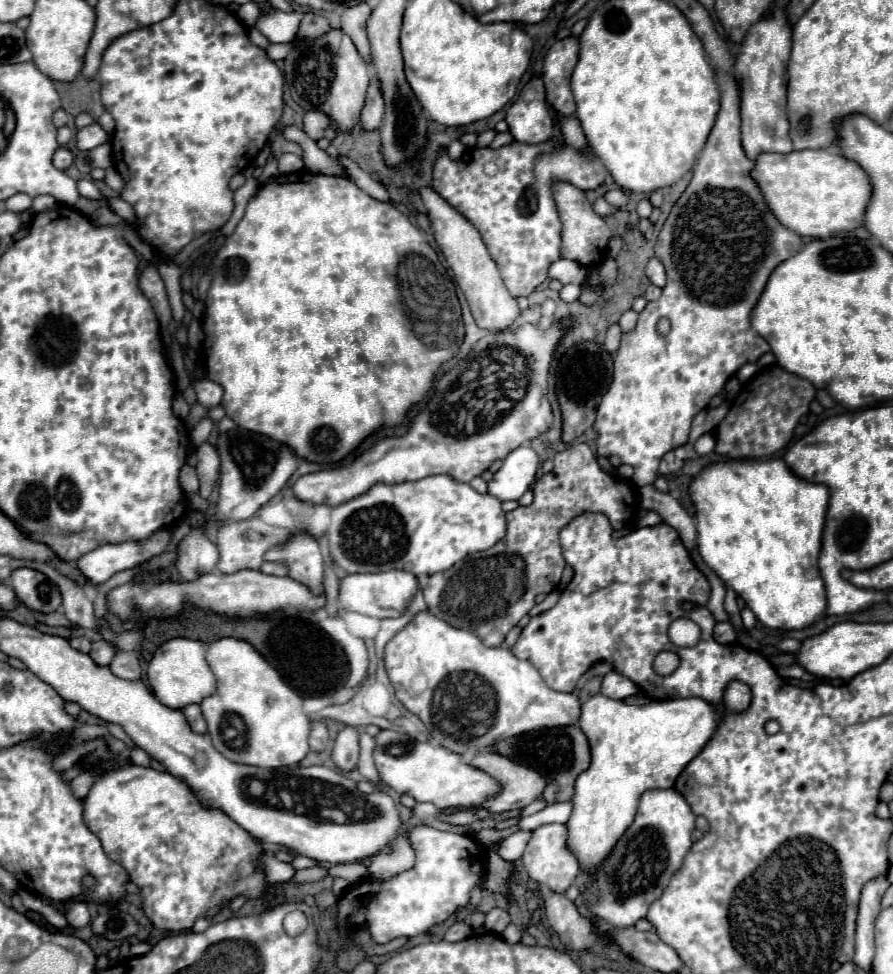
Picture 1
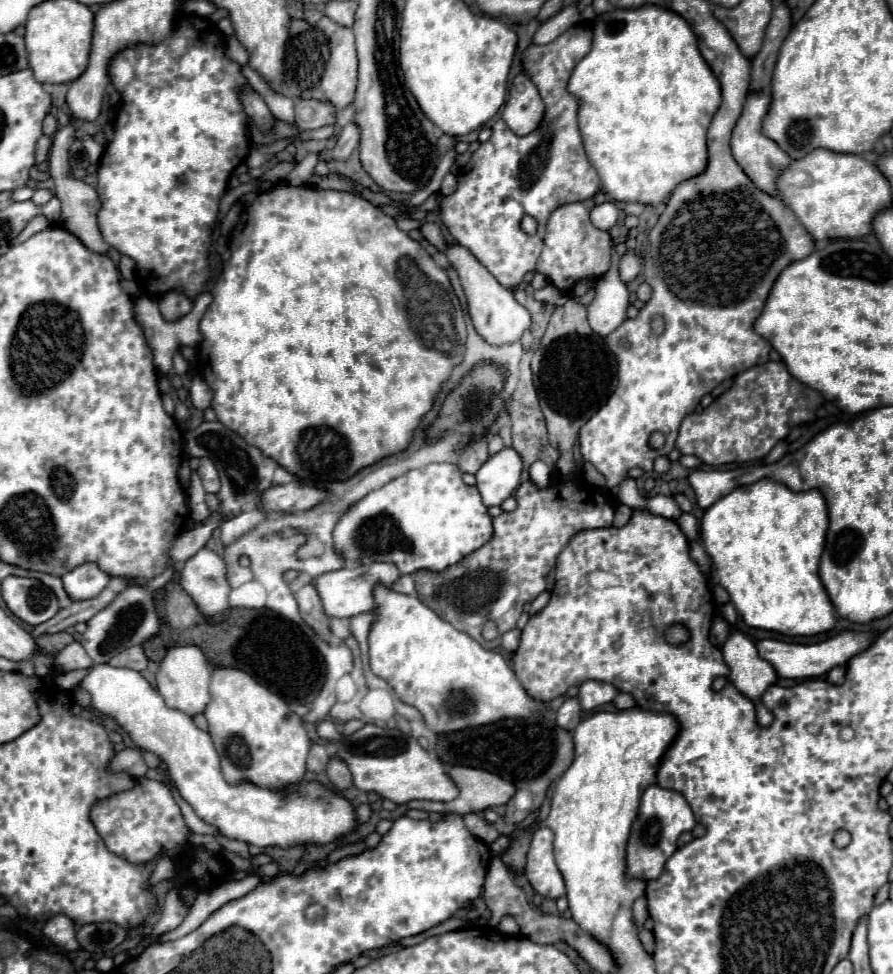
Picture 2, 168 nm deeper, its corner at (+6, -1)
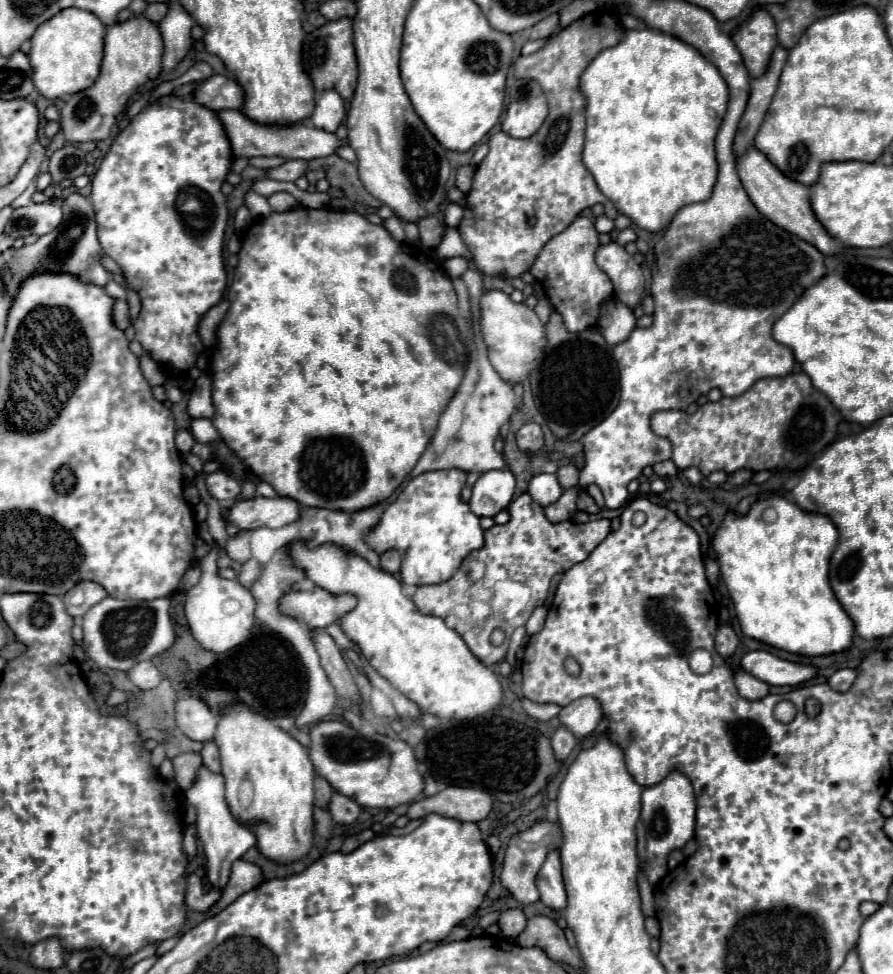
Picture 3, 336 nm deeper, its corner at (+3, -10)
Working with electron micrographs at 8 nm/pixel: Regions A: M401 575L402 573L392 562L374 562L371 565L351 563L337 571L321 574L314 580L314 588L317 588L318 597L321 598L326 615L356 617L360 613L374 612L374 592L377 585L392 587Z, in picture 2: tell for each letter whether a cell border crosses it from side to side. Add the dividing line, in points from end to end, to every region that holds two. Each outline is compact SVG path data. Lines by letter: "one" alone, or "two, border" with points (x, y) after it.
A: one

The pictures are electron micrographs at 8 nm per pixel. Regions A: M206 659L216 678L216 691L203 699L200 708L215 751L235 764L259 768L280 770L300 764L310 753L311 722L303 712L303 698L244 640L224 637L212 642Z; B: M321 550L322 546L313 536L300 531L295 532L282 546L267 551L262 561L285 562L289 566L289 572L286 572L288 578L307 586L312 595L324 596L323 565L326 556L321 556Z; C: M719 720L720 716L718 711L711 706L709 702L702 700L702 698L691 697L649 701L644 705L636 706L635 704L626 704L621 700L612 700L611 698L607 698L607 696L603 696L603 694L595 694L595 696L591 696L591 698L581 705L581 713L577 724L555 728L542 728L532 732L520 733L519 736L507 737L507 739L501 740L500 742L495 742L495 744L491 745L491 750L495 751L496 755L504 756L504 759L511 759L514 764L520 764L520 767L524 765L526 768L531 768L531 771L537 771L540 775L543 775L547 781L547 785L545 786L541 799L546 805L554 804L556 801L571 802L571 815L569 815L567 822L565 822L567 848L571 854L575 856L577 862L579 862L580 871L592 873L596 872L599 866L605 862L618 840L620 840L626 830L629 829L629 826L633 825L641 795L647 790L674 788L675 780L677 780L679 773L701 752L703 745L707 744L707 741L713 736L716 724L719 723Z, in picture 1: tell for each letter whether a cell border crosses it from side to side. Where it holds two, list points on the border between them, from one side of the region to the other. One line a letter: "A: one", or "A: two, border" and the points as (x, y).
A: one
B: one
C: two, border (578, 724), (578, 727), (588, 741), (590, 761), (586, 768), (575, 777), (570, 800)

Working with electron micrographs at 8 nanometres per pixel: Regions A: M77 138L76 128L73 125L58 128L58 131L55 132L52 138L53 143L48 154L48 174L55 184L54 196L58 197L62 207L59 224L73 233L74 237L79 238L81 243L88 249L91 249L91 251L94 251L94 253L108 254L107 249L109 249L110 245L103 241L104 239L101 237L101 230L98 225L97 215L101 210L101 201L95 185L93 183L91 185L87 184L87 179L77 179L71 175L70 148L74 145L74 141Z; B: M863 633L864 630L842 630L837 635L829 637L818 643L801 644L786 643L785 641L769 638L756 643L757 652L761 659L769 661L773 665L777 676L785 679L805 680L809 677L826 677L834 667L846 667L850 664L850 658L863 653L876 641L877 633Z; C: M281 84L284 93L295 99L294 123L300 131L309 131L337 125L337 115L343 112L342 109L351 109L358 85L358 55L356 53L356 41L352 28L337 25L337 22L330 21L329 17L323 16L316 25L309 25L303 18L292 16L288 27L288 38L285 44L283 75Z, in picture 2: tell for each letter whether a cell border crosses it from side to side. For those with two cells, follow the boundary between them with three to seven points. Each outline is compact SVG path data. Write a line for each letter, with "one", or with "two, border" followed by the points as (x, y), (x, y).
A: one
B: one
C: two, border (295, 99), (312, 98), (326, 101), (339, 112)

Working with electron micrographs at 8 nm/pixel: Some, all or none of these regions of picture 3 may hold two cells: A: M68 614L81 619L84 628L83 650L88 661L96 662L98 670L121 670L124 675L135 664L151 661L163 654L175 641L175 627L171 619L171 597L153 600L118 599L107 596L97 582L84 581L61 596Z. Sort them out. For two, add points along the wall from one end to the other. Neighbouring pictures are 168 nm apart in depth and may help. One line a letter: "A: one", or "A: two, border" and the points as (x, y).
A: two, border (106, 596), (100, 599), (80, 618)

